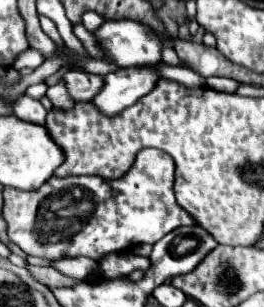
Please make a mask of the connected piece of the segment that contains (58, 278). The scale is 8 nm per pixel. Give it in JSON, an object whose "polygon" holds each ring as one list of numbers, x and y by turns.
{"polygon":[[29,265,27,271,33,275,35,281,39,281,45,287,69,287,69,285,81,283,81,281,67,277,65,273,53,269,53,267,33,267,33,265]]}

